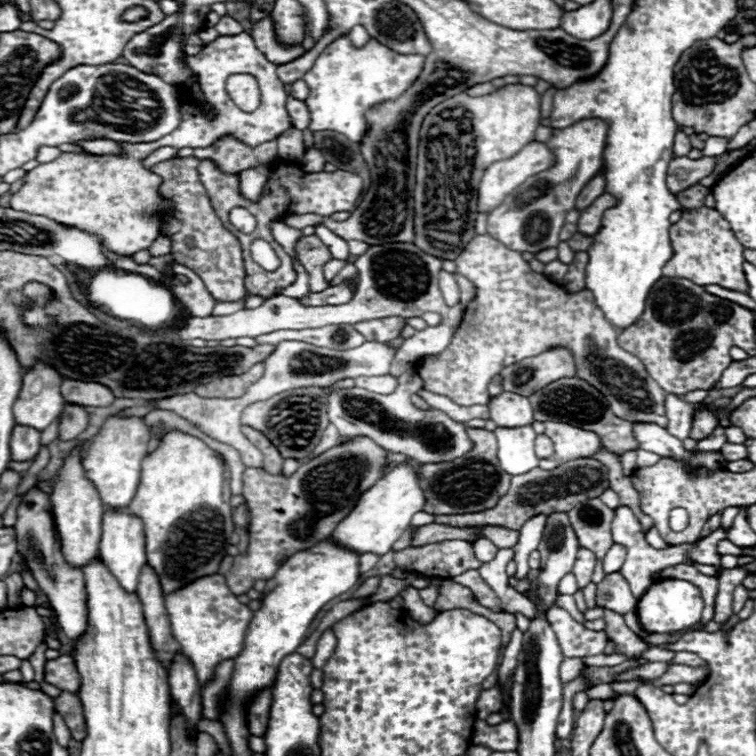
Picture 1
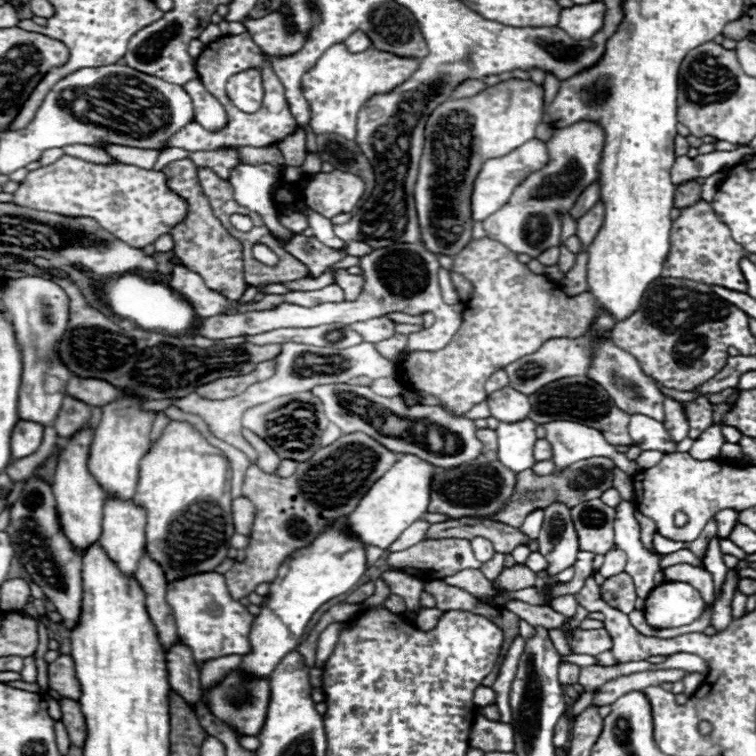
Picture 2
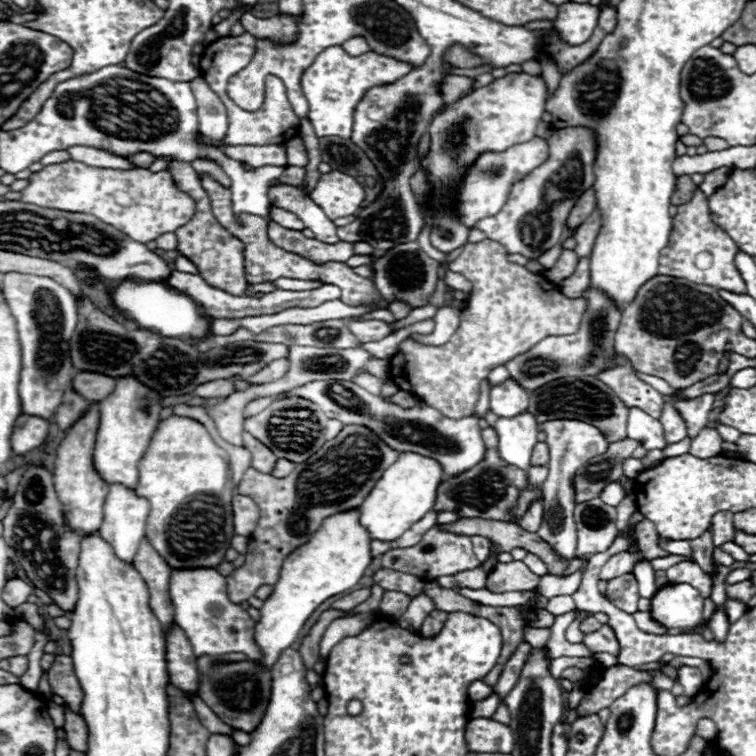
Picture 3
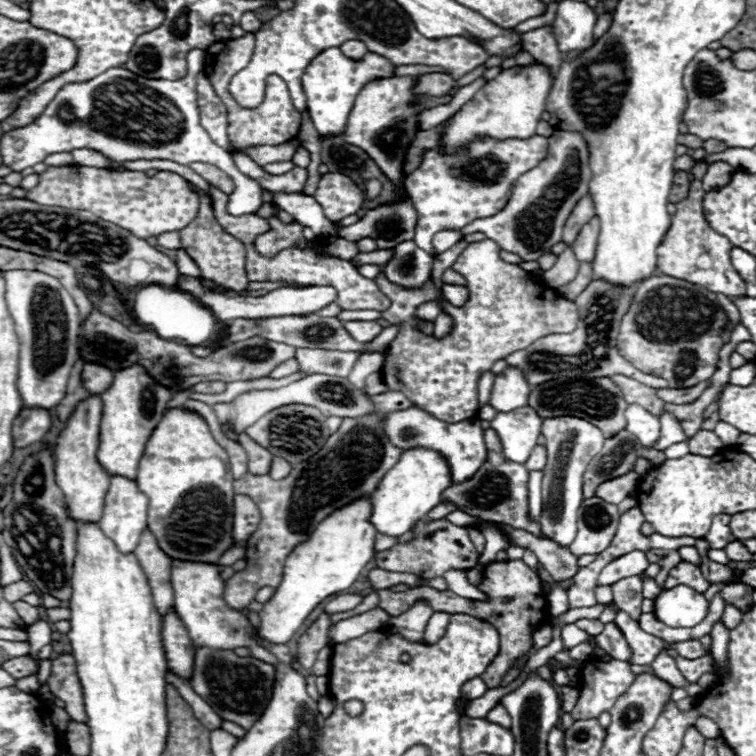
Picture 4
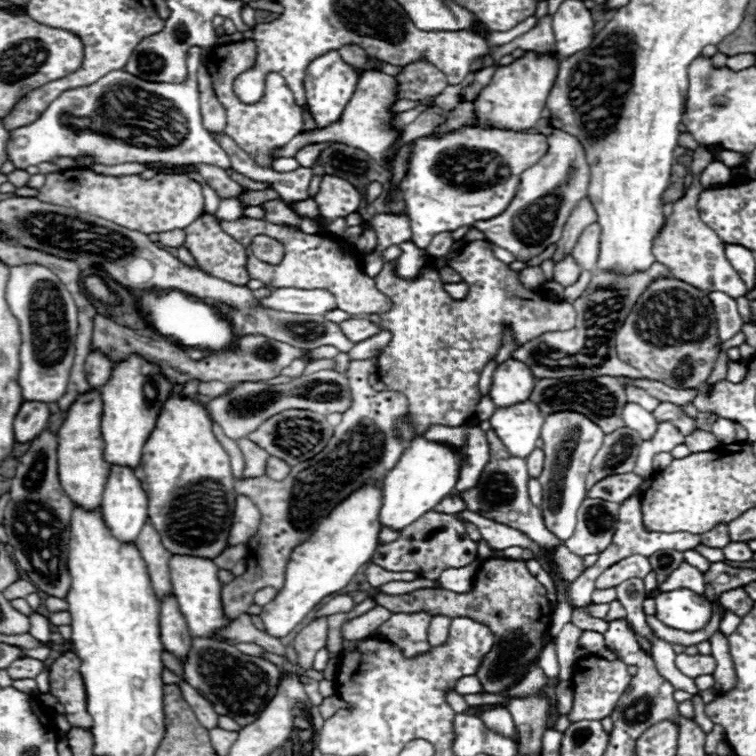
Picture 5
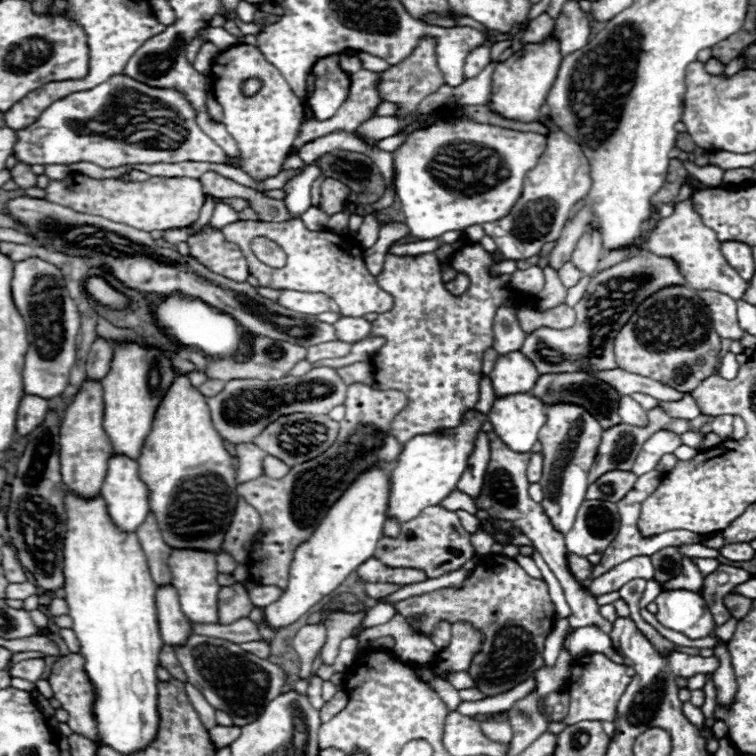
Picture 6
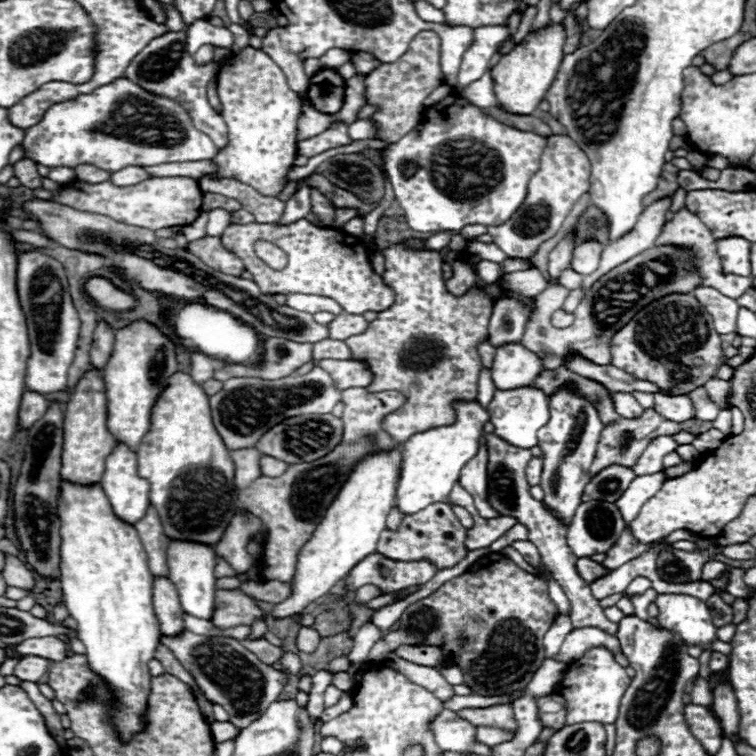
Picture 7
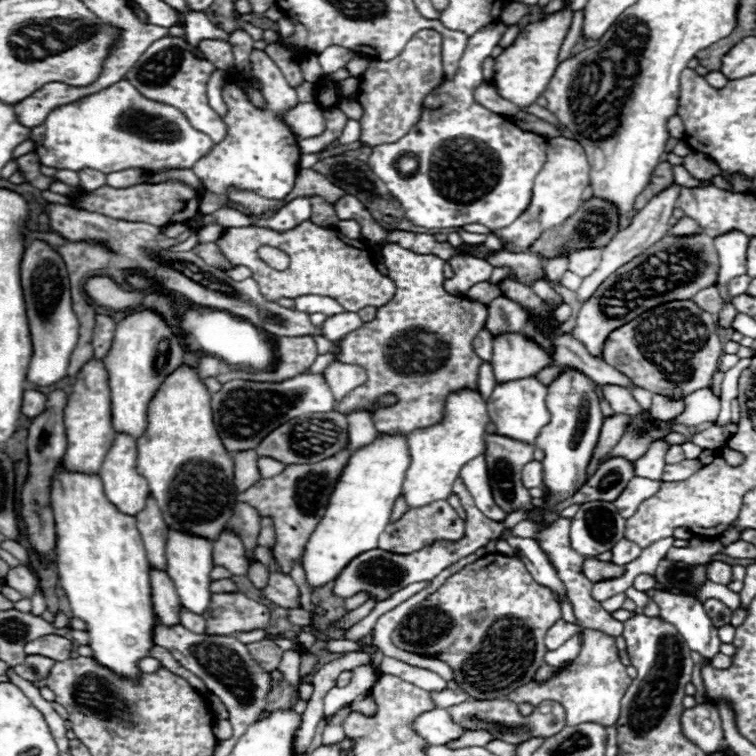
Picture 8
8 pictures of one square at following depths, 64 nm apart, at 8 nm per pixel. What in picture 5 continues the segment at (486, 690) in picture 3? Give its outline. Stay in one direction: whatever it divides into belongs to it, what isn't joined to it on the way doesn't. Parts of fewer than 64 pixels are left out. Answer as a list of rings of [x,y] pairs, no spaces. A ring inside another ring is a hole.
[[[472,676],[472,678],[462,678],[462,682],[456,682],[456,692],[466,696],[466,694],[478,694],[484,690],[482,690],[480,680],[476,676]]]

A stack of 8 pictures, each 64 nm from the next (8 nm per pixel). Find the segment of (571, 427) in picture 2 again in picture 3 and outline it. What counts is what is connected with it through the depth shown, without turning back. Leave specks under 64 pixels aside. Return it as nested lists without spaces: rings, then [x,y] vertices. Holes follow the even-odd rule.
[[[552,420],[544,422],[542,430],[546,432],[546,442],[550,448],[550,474],[544,482],[544,520],[540,524],[538,536],[552,546],[552,550],[566,562],[576,558],[576,522],[574,522],[574,492],[572,492],[572,476],[578,466],[588,462],[594,456],[608,452],[608,442],[596,426],[580,422],[580,420]],[[628,458],[623,461],[624,475],[629,478],[636,478],[640,472],[643,471],[643,465],[639,459]]]

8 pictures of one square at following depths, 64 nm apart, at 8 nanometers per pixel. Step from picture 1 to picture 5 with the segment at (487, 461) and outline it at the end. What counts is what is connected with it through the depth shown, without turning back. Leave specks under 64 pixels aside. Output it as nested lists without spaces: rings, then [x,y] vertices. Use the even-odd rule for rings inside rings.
[[[494,430],[486,432],[486,440],[488,440],[488,446],[490,446],[490,462],[484,466],[478,484],[472,490],[456,492],[464,500],[466,508],[472,510],[472,512],[478,512],[484,518],[496,520],[500,524],[506,524],[514,530],[520,530],[520,532],[528,534],[540,546],[562,544],[560,540],[556,540],[556,536],[552,536],[552,532],[548,532],[548,528],[544,526],[540,510],[528,498],[526,460],[524,458],[512,458],[508,454],[508,450],[504,450],[500,438],[496,438]]]

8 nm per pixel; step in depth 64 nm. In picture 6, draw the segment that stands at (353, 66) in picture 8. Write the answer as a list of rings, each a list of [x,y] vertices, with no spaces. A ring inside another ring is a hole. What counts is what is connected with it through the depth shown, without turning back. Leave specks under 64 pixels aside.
[[[362,52],[360,58],[364,60],[364,68],[366,68],[366,70],[372,70],[372,72],[384,72],[386,68],[390,68],[390,64],[388,64],[386,60],[376,58],[376,56],[370,56],[370,54],[366,54],[366,52]]]

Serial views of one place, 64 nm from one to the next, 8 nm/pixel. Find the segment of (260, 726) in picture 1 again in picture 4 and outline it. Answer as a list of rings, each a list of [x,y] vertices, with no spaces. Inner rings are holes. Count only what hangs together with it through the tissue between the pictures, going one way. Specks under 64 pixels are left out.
[[[200,648],[200,650],[196,650],[196,658],[194,658],[192,688],[198,696],[202,696],[214,708],[214,712],[222,720],[230,720],[230,722],[242,726],[244,730],[248,730],[262,716],[262,712],[266,710],[266,706],[272,698],[274,674],[276,674],[276,670],[272,664],[260,662],[252,656],[238,658],[234,654],[234,650],[216,652],[216,650]]]

